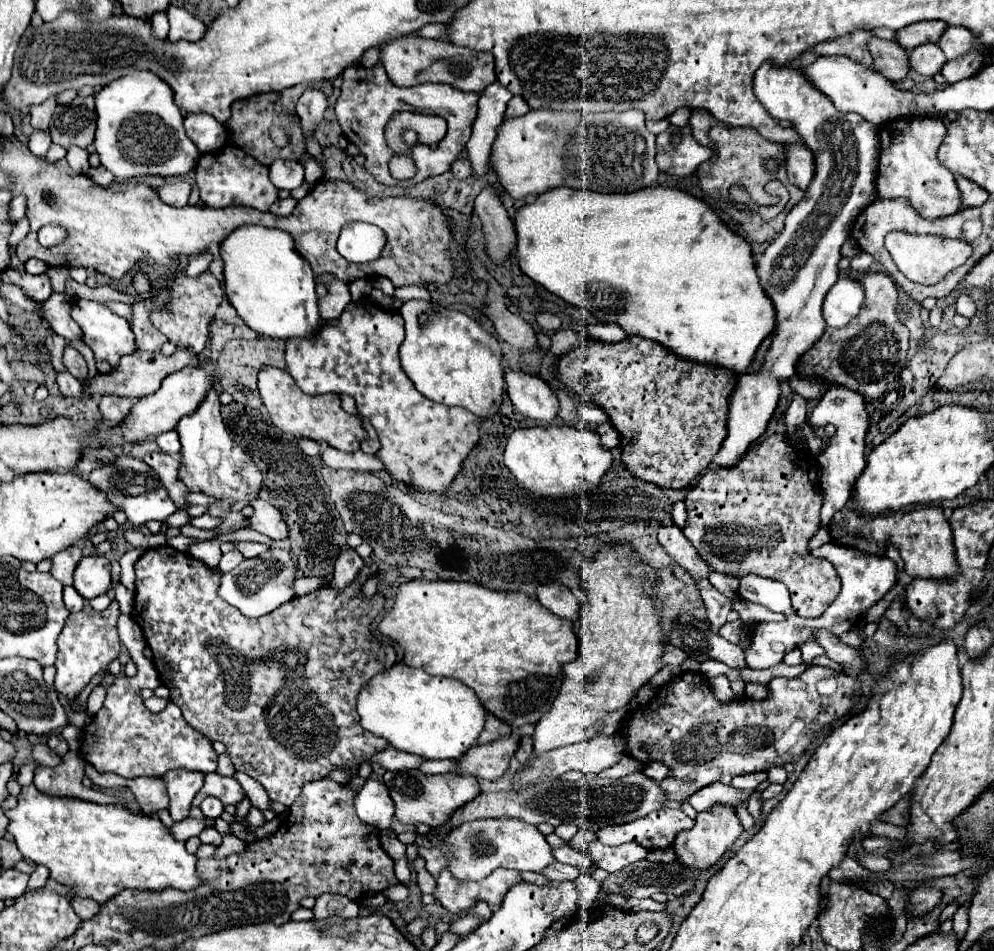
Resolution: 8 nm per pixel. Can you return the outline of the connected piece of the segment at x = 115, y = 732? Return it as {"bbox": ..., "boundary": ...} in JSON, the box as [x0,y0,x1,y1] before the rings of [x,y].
{"bbox":[80,614,218,778],"boundary":[[[120,614],[118,634],[122,644],[128,648],[138,672],[134,678],[116,678],[112,682],[104,706],[92,716],[92,722],[80,734],[80,756],[98,772],[112,772],[124,778],[160,778],[174,768],[196,770],[204,774],[214,772],[218,754],[214,752],[212,742],[200,732],[196,732],[182,718],[182,711],[178,706],[169,701],[160,714],[154,714],[144,706],[144,700],[140,696],[141,689],[153,689],[153,685],[160,685],[161,680],[152,660],[142,656],[142,648],[146,646],[146,642],[140,626],[130,616]]]}

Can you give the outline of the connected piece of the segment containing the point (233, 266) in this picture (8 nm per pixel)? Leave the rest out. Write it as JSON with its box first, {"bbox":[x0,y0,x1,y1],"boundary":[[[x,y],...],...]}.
{"bbox":[220,226,320,338],"boundary":[[[240,226],[220,244],[224,290],[238,316],[254,332],[270,338],[312,336],[320,322],[318,296],[310,264],[296,252],[292,236],[264,226]]]}

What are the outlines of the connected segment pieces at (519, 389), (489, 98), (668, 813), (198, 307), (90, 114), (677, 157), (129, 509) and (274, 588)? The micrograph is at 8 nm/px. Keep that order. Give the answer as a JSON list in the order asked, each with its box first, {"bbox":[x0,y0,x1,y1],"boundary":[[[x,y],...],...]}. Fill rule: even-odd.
[{"bbox":[504,370,558,426],"boundary":[[[506,370],[504,382],[514,408],[522,416],[546,426],[552,424],[558,414],[558,398],[540,376],[532,376],[524,370]]]},{"bbox":[466,82,512,178],"boundary":[[[500,82],[490,84],[480,96],[478,118],[472,126],[472,136],[466,144],[474,178],[482,178],[488,172],[490,148],[496,138],[496,130],[504,120],[506,104],[510,102],[510,98],[512,94]]]},{"bbox":[596,808,694,850],"boundary":[[[662,808],[660,812],[652,812],[652,816],[644,816],[642,820],[600,828],[596,836],[606,846],[638,842],[648,850],[656,850],[656,848],[672,846],[676,834],[680,830],[690,830],[692,826],[694,820],[688,818],[682,810]]]},{"bbox":[150,270,224,352],"boundary":[[[206,270],[194,278],[182,274],[170,286],[170,302],[166,302],[164,306],[150,312],[150,320],[180,350],[188,348],[194,352],[202,352],[204,344],[208,340],[208,326],[214,320],[214,312],[216,312],[218,304],[222,302],[222,298],[224,298],[224,290],[212,272]]]},{"bbox":[50,96,96,150],"boundary":[[[94,96],[74,98],[68,106],[58,106],[50,124],[52,142],[66,150],[70,146],[88,148],[94,142],[96,118]]]},{"bbox":[656,126,712,176],"boundary":[[[670,126],[668,130],[660,132],[656,138],[656,162],[660,172],[674,174],[674,176],[692,176],[696,168],[712,156],[712,150],[700,146],[688,126],[676,128]]]},{"bbox":[90,454,178,526],"boundary":[[[120,454],[114,462],[114,466],[104,466],[104,468],[96,468],[90,472],[90,482],[94,486],[98,486],[102,492],[108,494],[108,500],[112,504],[116,504],[120,510],[126,512],[128,522],[132,526],[142,526],[150,520],[158,520],[164,522],[170,514],[174,514],[178,508],[176,504],[170,500],[166,488],[160,484],[156,472],[152,472],[152,468],[148,468],[146,462],[136,460],[136,458],[128,458],[124,454]]]},{"bbox":[218,548,298,618],"boundary":[[[270,548],[268,552],[264,552],[264,556],[242,560],[238,568],[222,574],[218,594],[222,600],[226,600],[234,608],[238,608],[244,616],[260,618],[260,616],[276,610],[278,606],[282,606],[294,598],[292,582],[296,578],[296,570],[298,568],[286,550]],[[262,558],[270,558],[270,560],[262,560]]]}]

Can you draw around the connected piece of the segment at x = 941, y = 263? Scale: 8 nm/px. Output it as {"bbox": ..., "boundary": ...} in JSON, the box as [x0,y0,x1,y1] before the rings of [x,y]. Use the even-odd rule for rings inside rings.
{"bbox":[885,234,972,284],"boundary":[[[888,234],[885,247],[898,269],[912,282],[934,284],[942,280],[950,270],[958,268],[972,254],[972,246],[960,240],[946,240],[942,236],[916,236],[916,234]]]}

